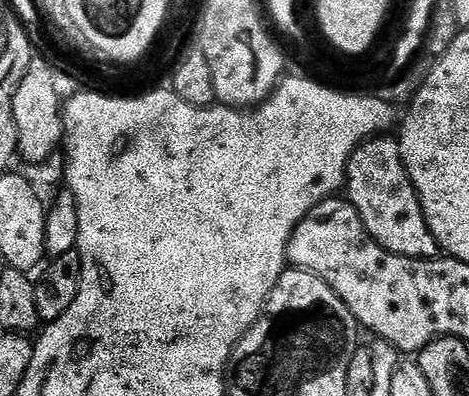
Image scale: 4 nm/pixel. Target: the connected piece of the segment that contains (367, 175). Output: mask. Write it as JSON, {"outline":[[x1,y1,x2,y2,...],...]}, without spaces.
{"outline":[[389,138,367,139,355,149,345,174,344,194,355,205,367,233,387,253,408,259,438,258,439,244,427,225,417,190,403,165,400,142]]}

